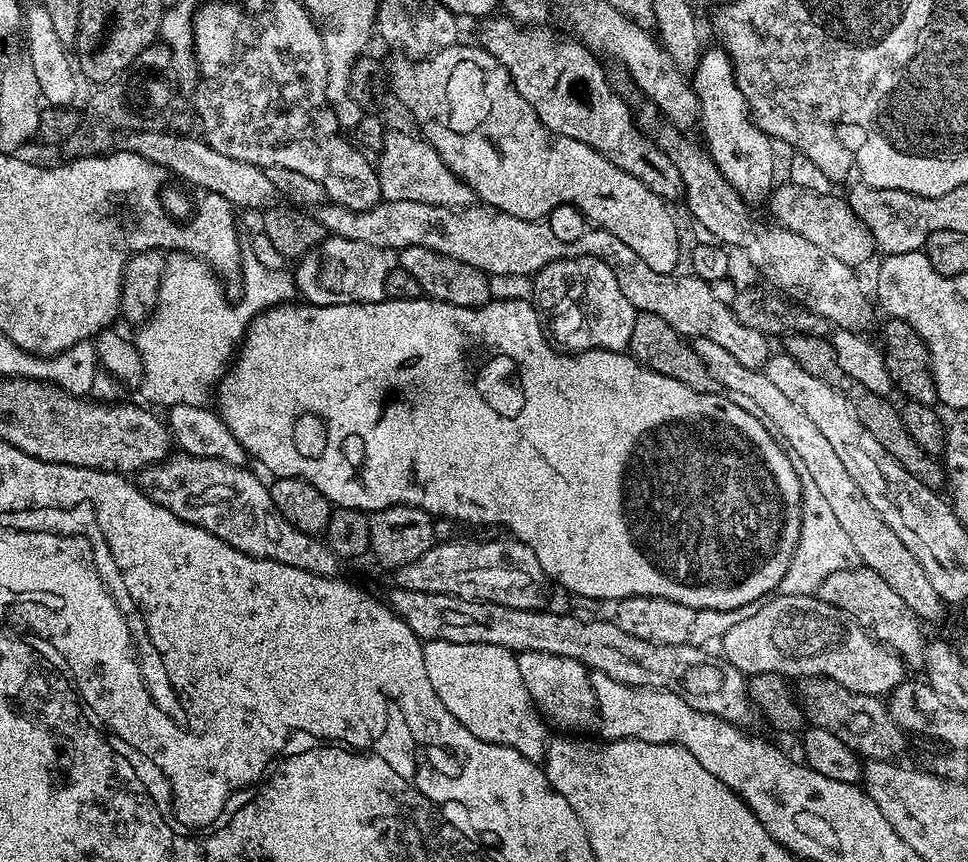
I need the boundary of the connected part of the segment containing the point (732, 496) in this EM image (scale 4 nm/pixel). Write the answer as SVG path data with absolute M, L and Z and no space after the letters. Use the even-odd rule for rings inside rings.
M385 298L373 304L335 304L334 306L318 306L307 302L277 304L275 308L260 313L252 321L250 330L245 332L244 339L241 340L240 347L228 371L220 377L218 381L218 392L220 388L218 411L220 416L234 434L234 438L238 438L238 442L243 446L249 457L253 461L257 460L262 467L269 468L273 477L297 476L302 478L306 482L313 484L332 505L338 508L359 508L360 511L371 514L381 512L383 508L409 504L412 508L422 509L433 518L449 516L452 520L465 520L468 524L501 524L502 527L509 528L512 531L509 533L520 543L530 550L534 550L534 558L538 558L538 566L542 566L542 570L548 575L549 581L553 585L561 584L566 591L573 592L576 596L585 596L588 600L615 602L625 600L631 596L653 596L670 602L680 602L682 606L690 606L696 609L697 613L704 614L704 612L732 612L735 608L745 607L744 609L747 609L749 606L763 601L765 597L779 589L800 537L800 515L802 514L800 473L797 465L793 464L791 455L781 447L777 437L770 431L769 425L755 411L749 410L743 403L737 402L727 395L714 392L695 392L690 390L690 386L686 386L674 378L663 376L657 372L650 372L647 368L641 366L627 351L590 350L589 352L578 352L575 355L565 354L550 343L549 337L546 335L545 325L542 323L542 317L529 301L528 305L524 300L499 300L499 298L493 298L482 308L467 308L459 302L444 300L427 300L427 298L389 300Z

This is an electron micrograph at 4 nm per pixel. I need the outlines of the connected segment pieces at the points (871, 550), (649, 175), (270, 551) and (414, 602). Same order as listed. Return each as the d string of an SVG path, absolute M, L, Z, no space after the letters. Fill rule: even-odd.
M706 338L693 339L691 345L698 358L706 362L706 368L710 370L710 374L714 374L721 389L733 397L747 401L775 429L779 439L787 445L791 454L801 456L800 466L810 470L810 478L814 478L818 491L826 498L832 513L838 517L842 531L849 536L850 543L854 545L857 561L863 567L874 570L874 574L878 574L878 578L882 578L882 582L886 582L886 586L890 586L890 590L894 590L894 594L898 594L898 598L902 598L902 602L906 602L906 606L910 606L912 613L920 617L921 621L942 619L946 605L938 590L934 590L930 578L926 578L926 570L922 570L918 558L914 558L914 554L906 550L898 534L894 534L894 530L886 526L882 514L878 514L878 510L870 506L870 498L866 498L858 482L850 478L850 470L842 466L838 453L831 448L830 442L826 442L824 435L818 431L818 426L814 426L814 421L803 410L798 410L798 406L794 406L794 402L790 402L790 398L786 398L786 394L782 394L782 390L778 390L778 386L774 386L774 382L770 382L770 378L761 369L742 366L729 351L722 350L717 343Z
M504 14L493 15L481 24L484 25L480 28L479 47L486 49L508 71L518 94L522 94L522 98L530 102L530 106L549 132L574 138L578 142L586 142L586 146L598 150L598 154L614 162L614 166L641 180L647 188L654 190L654 194L658 194L666 202L679 201L683 197L684 183L682 174L678 174L678 166L670 162L668 155L656 145L651 135L647 136L646 133L636 129L627 102L608 85L608 76L596 61L591 47L576 38L567 40L564 36L556 37L548 26L521 26L515 20L509 20Z
M176 450L156 464L143 468L138 473L138 483L141 492L147 494L154 502L158 502L158 506L170 510L170 514L182 518L182 522L193 524L222 538L222 542L234 546L234 550L238 550L242 554L253 556L259 560L282 562L286 566L294 566L298 570L313 572L319 576L335 577L339 573L336 571L342 567L342 564L330 551L327 543L323 539L290 526L290 522L286 522L286 518L282 518L282 514L278 514L278 506L274 506L268 493L268 484L260 481L254 473L248 471L247 467L230 466L221 460L192 456L188 452Z
M393 587L392 593L386 596L392 611L398 613L402 622L414 630L421 642L441 640L442 642L458 642L459 644L485 644L486 646L502 646L515 652L537 652L538 654L554 654L562 658L576 660L585 664L594 672L605 672L610 678L628 684L631 688L645 690L663 690L672 692L686 706L698 710L707 716L720 716L726 722L737 726L748 726L754 717L752 702L748 698L748 682L743 672L739 672L723 655L715 651L703 652L695 648L695 643L655 644L642 638L634 638L634 634L626 634L611 619L583 620L580 616L563 616L560 612L537 610L534 608L511 608L495 604L492 600L467 600L461 596L450 594L426 594L418 590L406 590Z

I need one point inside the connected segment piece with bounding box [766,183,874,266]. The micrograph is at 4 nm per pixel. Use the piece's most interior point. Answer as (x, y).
(830, 223)

